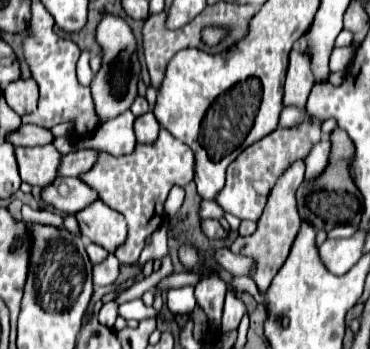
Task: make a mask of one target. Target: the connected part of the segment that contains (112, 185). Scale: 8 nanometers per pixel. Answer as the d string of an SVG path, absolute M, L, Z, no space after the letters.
M160 130L160 136L152 146L138 144L132 156L114 158L106 152L100 152L96 166L84 174L84 182L100 194L100 200L112 210L122 212L128 222L128 240L114 252L120 264L132 264L138 260L146 236L150 236L164 220L164 200L170 188L174 184L186 186L194 178L194 162L196 158L184 142L172 138L168 130Z

